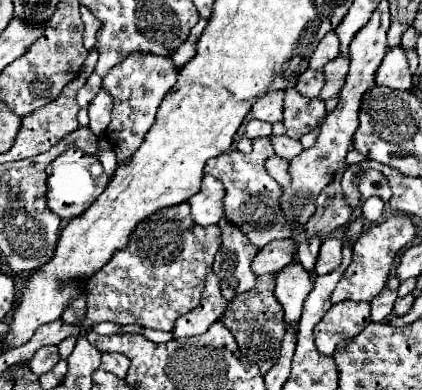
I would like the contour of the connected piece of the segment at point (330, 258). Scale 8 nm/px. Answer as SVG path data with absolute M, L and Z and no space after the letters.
M330 236L324 238L316 266L314 266L314 274L328 274L332 270L336 270L342 262L342 240Z

